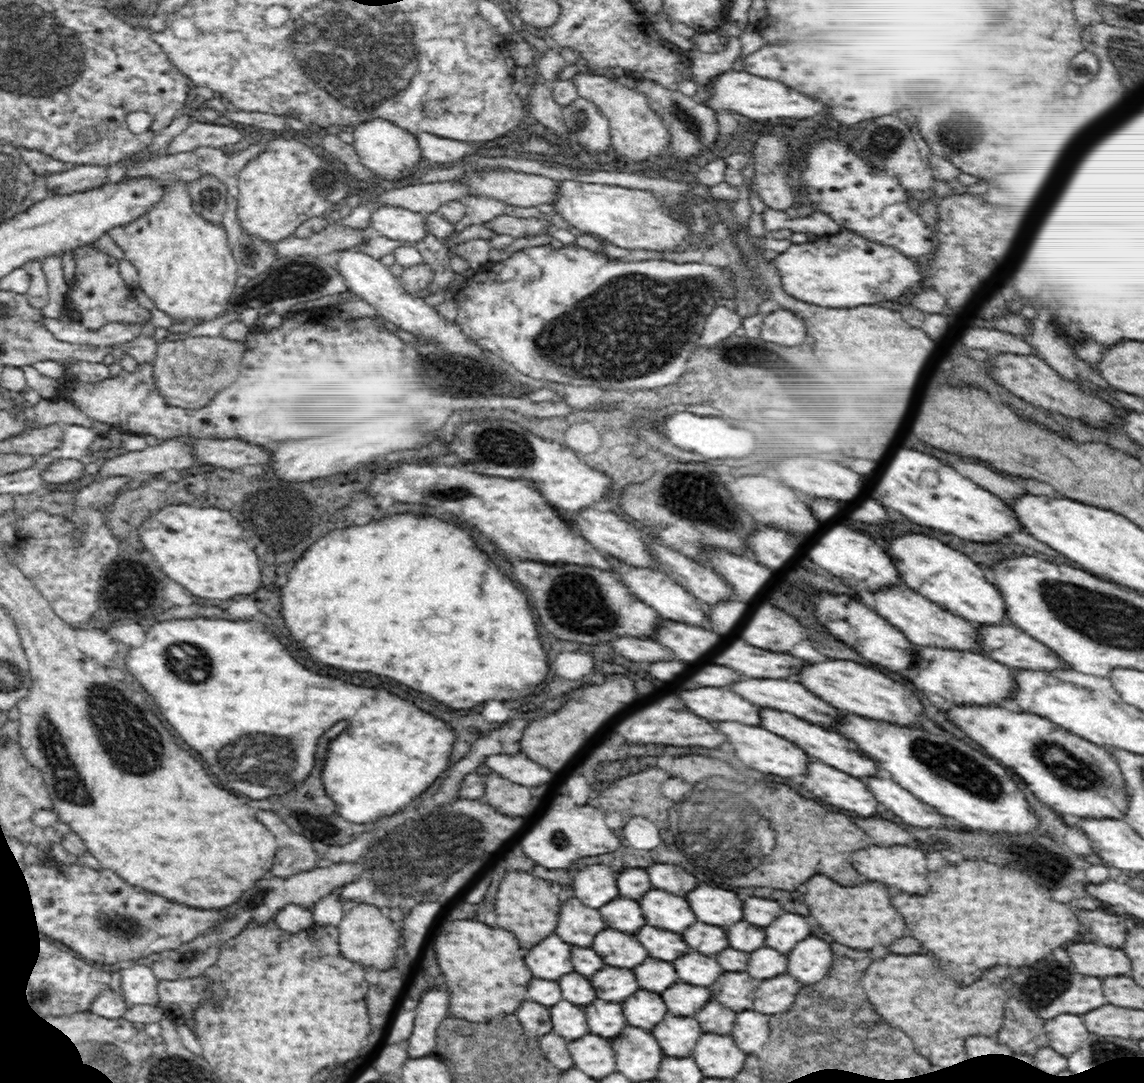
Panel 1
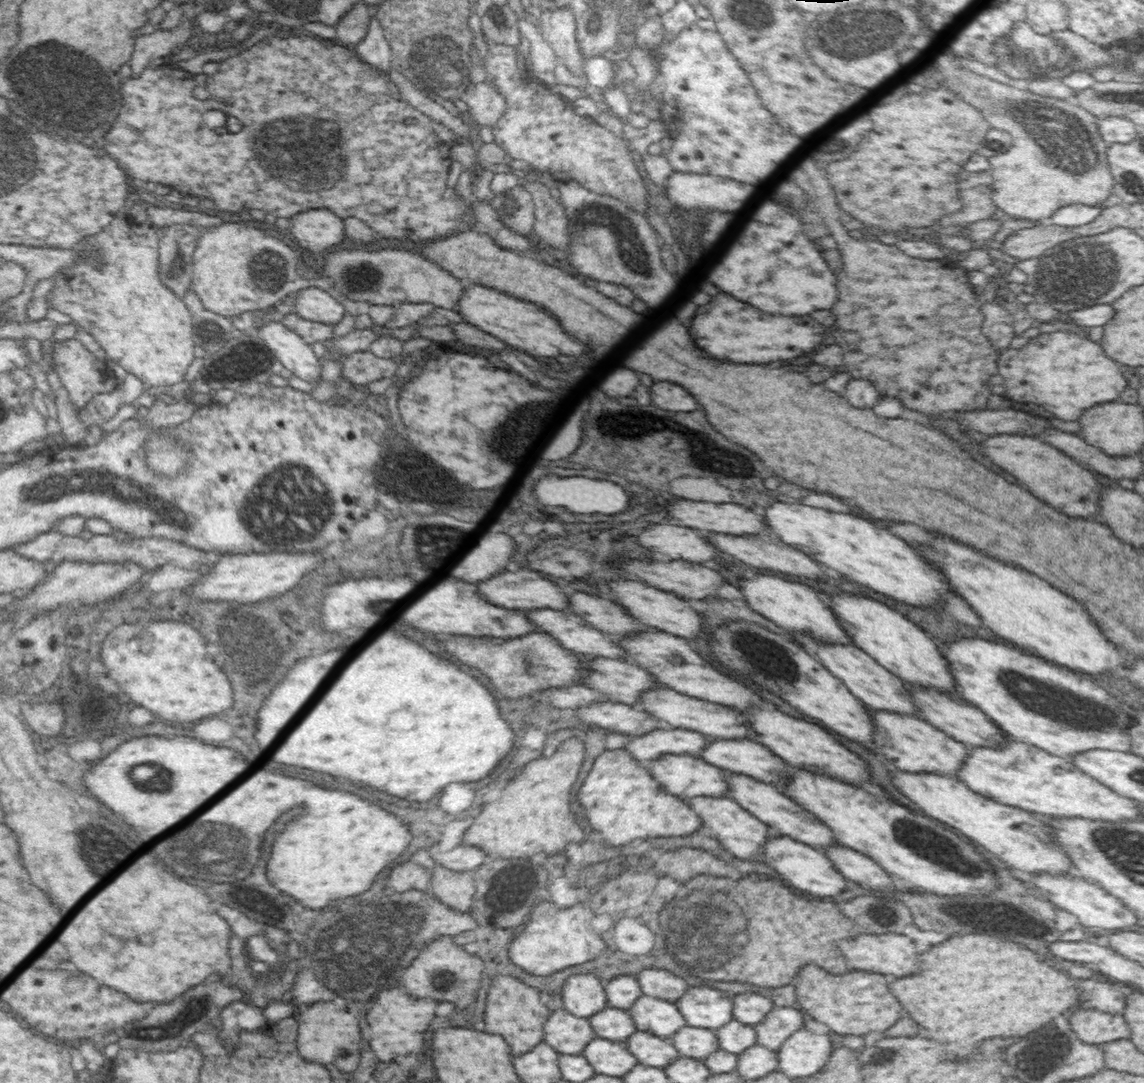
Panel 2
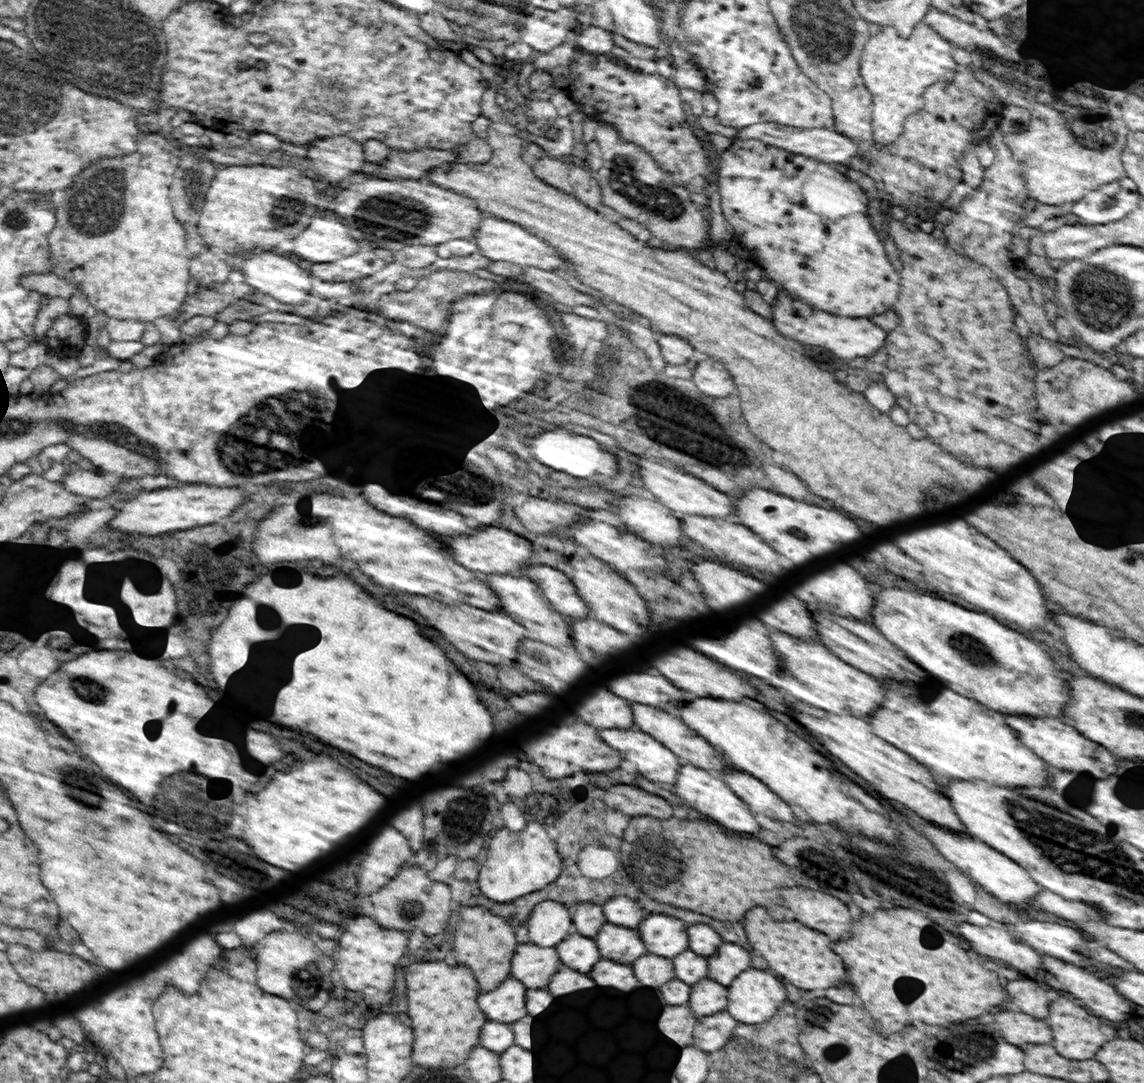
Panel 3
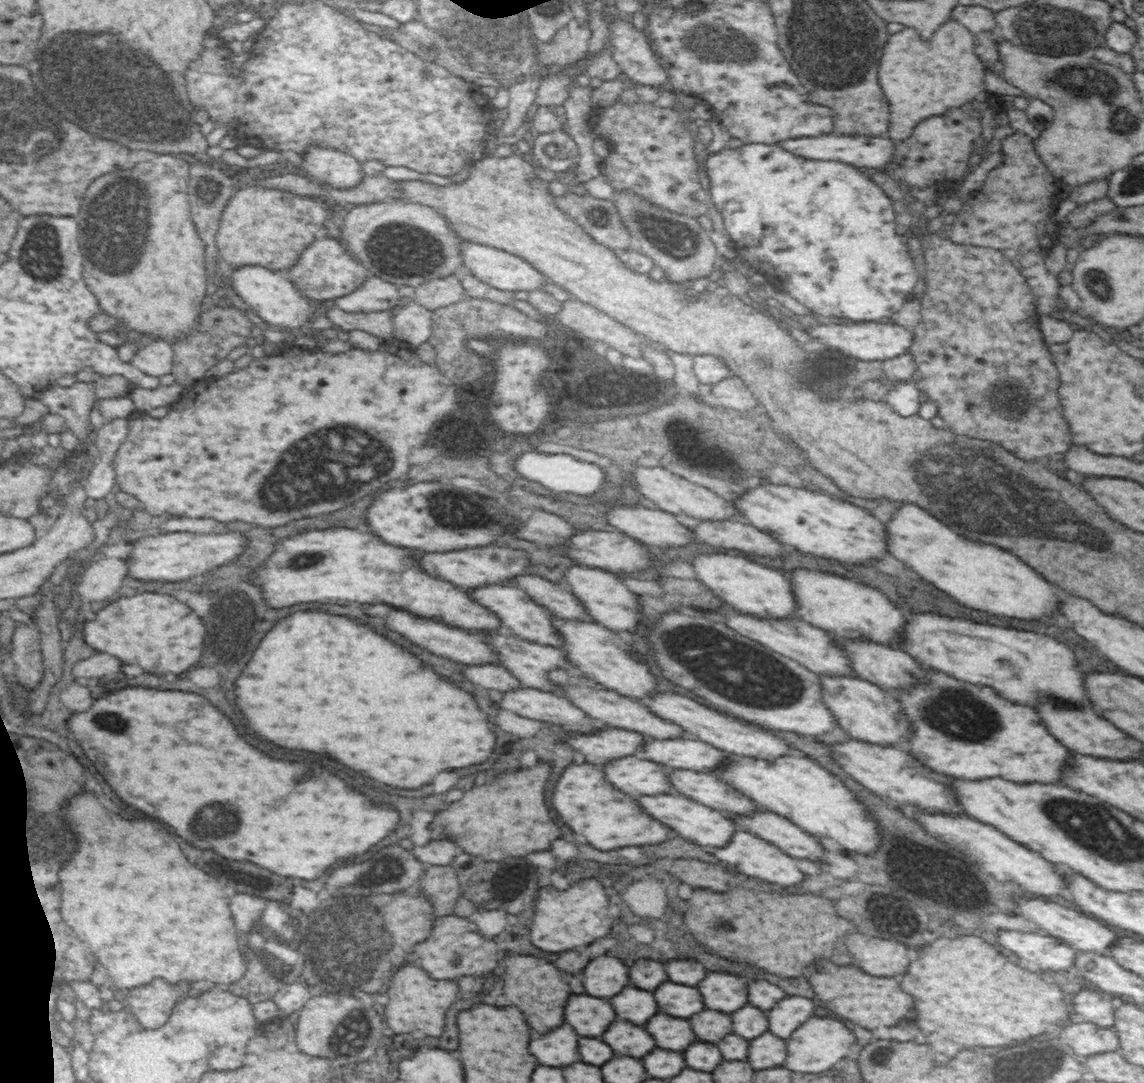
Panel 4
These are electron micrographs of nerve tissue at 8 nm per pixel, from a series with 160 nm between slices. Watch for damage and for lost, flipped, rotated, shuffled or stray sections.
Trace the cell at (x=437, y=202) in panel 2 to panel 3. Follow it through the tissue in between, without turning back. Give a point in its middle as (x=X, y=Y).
(x=344, y=64)

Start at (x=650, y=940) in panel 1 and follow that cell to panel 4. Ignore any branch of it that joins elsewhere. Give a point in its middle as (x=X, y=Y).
(x=669, y=1033)

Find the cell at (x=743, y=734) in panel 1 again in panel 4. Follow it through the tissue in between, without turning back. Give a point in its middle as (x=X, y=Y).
(x=706, y=828)

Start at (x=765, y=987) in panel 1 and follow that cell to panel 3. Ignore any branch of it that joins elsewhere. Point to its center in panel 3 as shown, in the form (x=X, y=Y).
(x=713, y=1033)

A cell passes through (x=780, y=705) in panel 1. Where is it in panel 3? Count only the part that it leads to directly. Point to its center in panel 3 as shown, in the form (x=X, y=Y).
(x=652, y=691)

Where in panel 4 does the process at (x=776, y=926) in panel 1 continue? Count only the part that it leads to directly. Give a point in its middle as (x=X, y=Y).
(x=791, y=1012)

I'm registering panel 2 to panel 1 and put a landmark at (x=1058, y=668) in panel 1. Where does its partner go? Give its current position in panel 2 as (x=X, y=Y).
(x=1036, y=758)

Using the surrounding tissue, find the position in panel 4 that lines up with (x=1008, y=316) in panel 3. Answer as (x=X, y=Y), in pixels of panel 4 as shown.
(x=1018, y=301)

